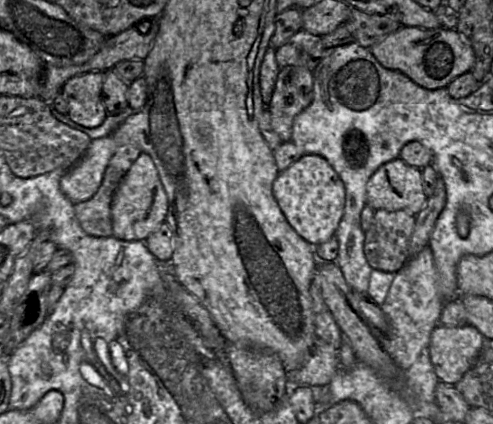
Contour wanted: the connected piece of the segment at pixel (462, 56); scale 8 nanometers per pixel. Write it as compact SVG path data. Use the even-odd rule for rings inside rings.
M401 26L370 48L385 68L400 72L428 90L446 88L457 77L470 72L475 54L470 43L456 29L422 29Z

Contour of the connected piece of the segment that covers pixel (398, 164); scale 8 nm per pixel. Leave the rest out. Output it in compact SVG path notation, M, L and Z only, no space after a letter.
M397 158L379 167L367 184L366 204L376 210L404 211L416 216L426 203L421 169L412 167Z

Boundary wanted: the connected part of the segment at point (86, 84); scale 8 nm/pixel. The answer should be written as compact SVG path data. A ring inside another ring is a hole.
M91 71L76 75L65 82L61 94L68 102L68 116L81 126L94 128L107 118L103 101L103 71Z

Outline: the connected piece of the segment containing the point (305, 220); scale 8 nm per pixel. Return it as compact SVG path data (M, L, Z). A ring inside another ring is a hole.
M304 154L278 174L272 193L288 223L309 244L317 246L335 235L344 211L345 187L325 158Z

